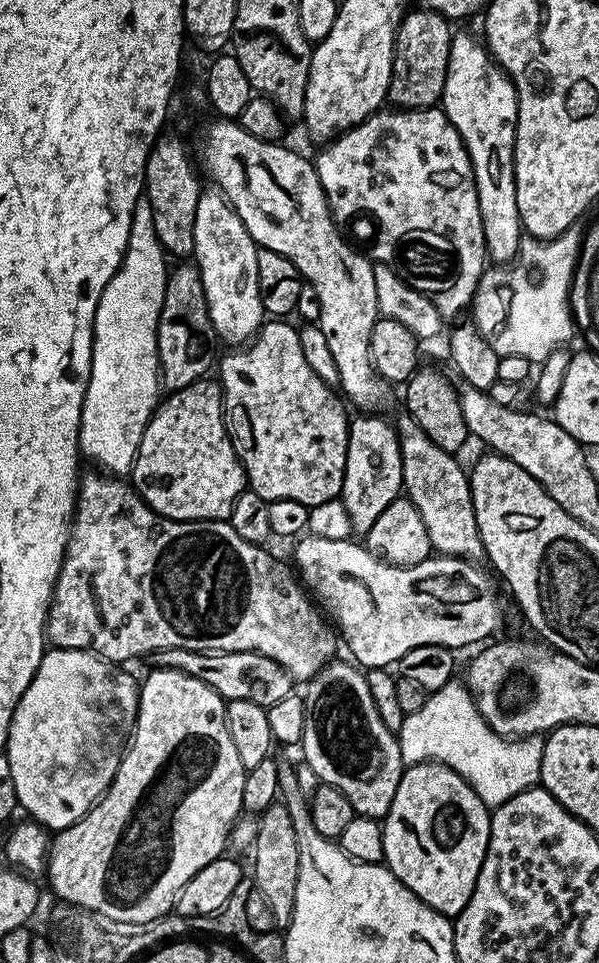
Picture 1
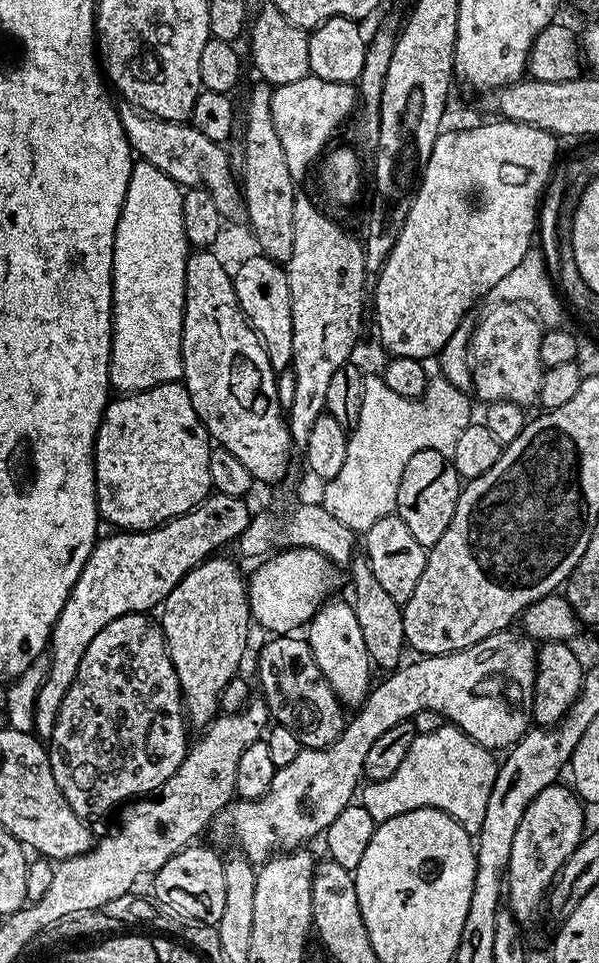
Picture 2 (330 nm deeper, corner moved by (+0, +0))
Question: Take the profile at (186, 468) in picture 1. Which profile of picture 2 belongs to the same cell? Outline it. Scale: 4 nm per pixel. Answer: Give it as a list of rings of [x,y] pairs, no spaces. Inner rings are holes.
[[[183,383],[159,384],[153,388],[147,388],[144,392],[120,394],[109,399],[104,408],[104,416],[96,431],[96,509],[100,512],[101,521],[113,524],[113,529],[127,530],[129,532],[147,532],[149,528],[156,528],[176,516],[186,514],[191,508],[196,508],[213,491],[210,482],[210,454],[213,445],[210,443],[208,431],[198,418],[198,414],[192,405],[192,399]]]

